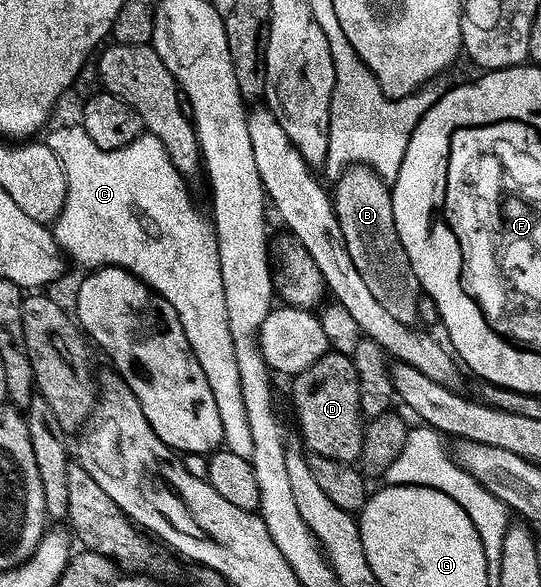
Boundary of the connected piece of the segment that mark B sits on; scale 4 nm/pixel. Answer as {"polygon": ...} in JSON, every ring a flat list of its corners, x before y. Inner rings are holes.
{"polygon":[[363,164,347,165,338,173,336,180,339,181,335,184,335,192,333,188,335,217,345,238,345,250,349,250,353,266,357,266,357,274,361,274,366,288,391,317,397,318,397,322,414,325,421,289,417,274,413,274,413,266,405,254,405,246,401,246,401,238,397,234,390,187,373,169]]}

